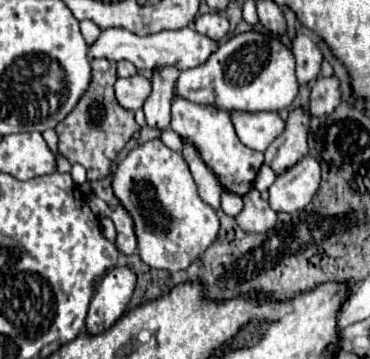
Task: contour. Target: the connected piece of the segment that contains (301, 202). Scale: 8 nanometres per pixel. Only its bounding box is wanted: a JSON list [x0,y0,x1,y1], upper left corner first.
[269,156,321,212]

